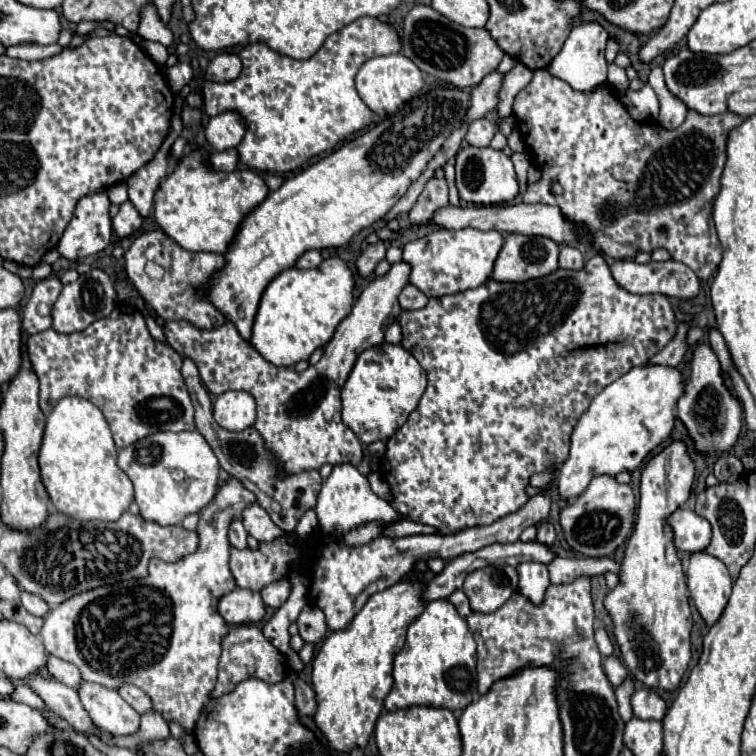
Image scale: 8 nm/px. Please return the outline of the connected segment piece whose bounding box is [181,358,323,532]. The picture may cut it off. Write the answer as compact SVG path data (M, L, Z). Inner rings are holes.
M183 358L181 374L185 378L187 390L191 394L193 406L195 406L197 432L207 440L207 444L215 452L215 456L219 460L219 466L227 472L227 476L239 480L249 492L255 494L257 504L267 510L271 520L281 530L285 530L285 532L295 530L303 512L309 510L309 508L315 508L315 500L317 500L317 494L319 494L321 484L323 484L319 472L317 470L305 470L305 472L299 472L299 474L281 474L281 468L277 464L275 454L267 448L263 436L255 428L245 428L241 432L229 432L229 430L219 428L219 424L211 416L209 392L201 384L201 378L199 378L199 372L197 372L197 366L195 366L193 360Z

